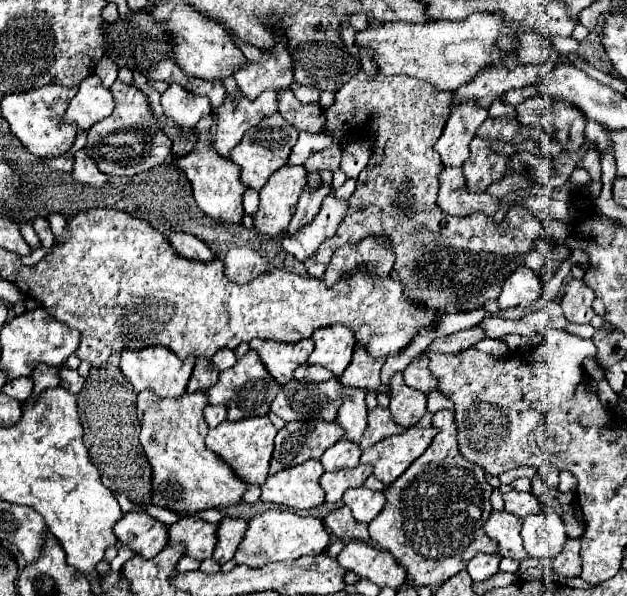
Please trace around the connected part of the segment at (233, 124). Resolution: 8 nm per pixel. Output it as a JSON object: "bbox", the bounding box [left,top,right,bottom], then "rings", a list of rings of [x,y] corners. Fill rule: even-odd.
{"bbox":[213,90,279,158],"rings":[[[239,90],[227,94],[223,104],[213,108],[217,116],[217,134],[215,134],[215,150],[219,156],[229,158],[229,152],[243,140],[245,132],[257,126],[263,118],[273,116],[275,96],[279,92],[263,92],[257,100],[247,100]]]}

